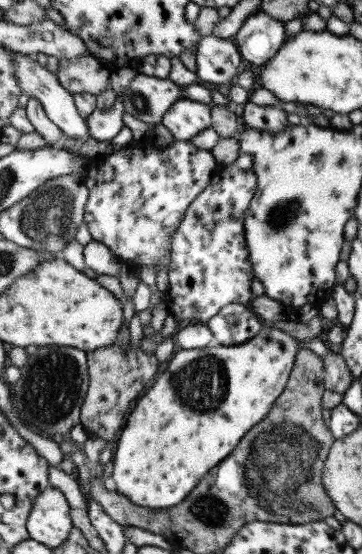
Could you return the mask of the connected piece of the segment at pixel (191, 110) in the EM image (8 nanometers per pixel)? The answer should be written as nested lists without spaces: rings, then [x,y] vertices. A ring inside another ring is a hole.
[[[185,98],[176,101],[162,118],[162,124],[176,141],[190,141],[204,128],[212,127],[212,123],[212,106]]]

